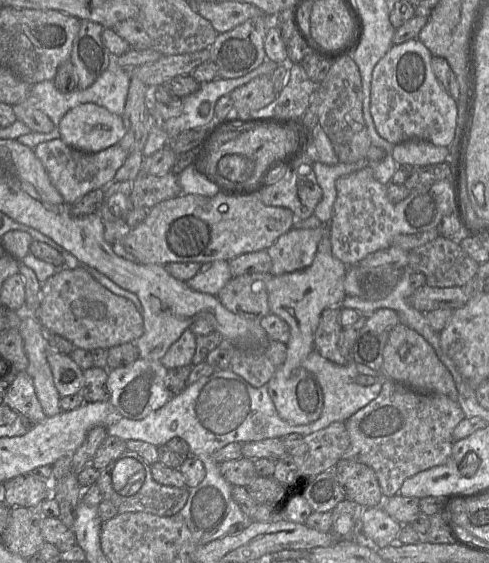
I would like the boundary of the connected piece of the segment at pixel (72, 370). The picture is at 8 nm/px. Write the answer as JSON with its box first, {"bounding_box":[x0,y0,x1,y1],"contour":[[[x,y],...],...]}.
{"bounding_box":[46,348,84,396],"contour":[[[48,348],[46,358],[59,396],[81,394],[84,385],[84,370],[70,358],[70,355],[60,354]]]}

